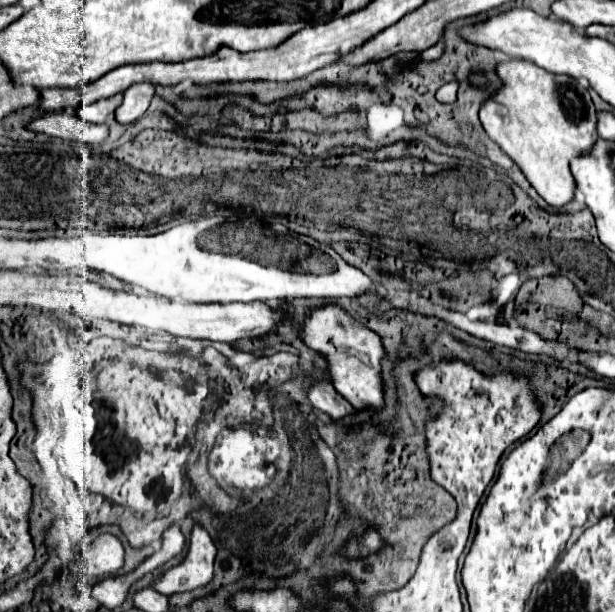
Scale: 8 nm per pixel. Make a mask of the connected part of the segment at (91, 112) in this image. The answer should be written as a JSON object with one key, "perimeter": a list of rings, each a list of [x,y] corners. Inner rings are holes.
{"perimeter":[[[116,93],[114,97],[106,97],[102,101],[96,101],[94,105],[84,105],[78,109],[78,115],[88,123],[108,123],[114,117],[116,107],[122,103],[122,93]]]}

